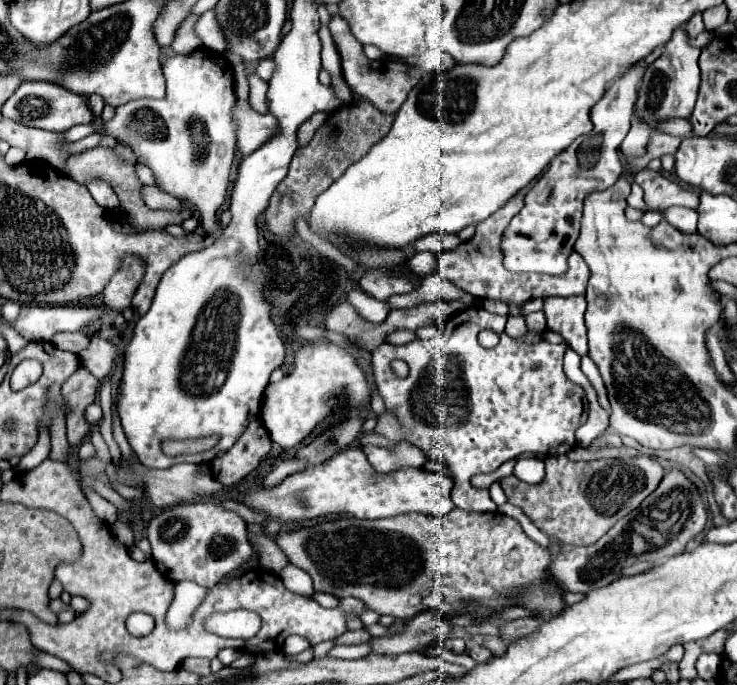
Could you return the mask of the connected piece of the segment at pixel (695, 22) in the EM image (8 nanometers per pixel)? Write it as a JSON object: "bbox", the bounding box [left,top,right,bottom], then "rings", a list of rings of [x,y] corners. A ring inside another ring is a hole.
{"bbox":[686,13,704,39],"rings":[[[698,13],[698,15],[694,15],[692,19],[690,19],[690,23],[686,23],[686,33],[688,33],[688,37],[690,39],[694,39],[700,31],[704,31],[704,21],[702,21],[702,13]]]}

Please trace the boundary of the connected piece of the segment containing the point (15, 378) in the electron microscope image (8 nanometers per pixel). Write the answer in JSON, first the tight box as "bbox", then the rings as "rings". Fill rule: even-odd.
{"bbox":[10,359,42,391],"rings":[[[24,359],[16,365],[16,369],[10,375],[10,387],[14,391],[20,391],[32,383],[36,383],[42,375],[42,365],[36,359]]]}

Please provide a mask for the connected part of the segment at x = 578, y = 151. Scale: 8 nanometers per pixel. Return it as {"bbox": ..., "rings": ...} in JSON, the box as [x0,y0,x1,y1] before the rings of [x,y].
{"bbox":[502,63,644,275],"rings":[[[636,63],[626,71],[626,75],[620,75],[608,89],[606,95],[592,107],[590,117],[594,123],[594,129],[582,137],[578,137],[566,151],[560,151],[548,165],[548,169],[540,175],[540,179],[530,187],[530,191],[524,197],[524,207],[522,211],[510,221],[504,239],[502,239],[502,251],[504,251],[504,265],[510,271],[520,271],[520,273],[548,273],[548,275],[560,275],[566,271],[566,259],[574,249],[574,243],[578,239],[580,231],[580,217],[582,217],[582,203],[590,193],[596,191],[606,191],[612,187],[620,175],[622,175],[622,161],[620,161],[620,143],[626,137],[630,129],[630,119],[634,115],[634,103],[638,101],[638,83],[642,81],[644,67]]]}

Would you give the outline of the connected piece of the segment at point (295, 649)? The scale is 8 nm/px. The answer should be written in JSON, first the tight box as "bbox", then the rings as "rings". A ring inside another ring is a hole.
{"bbox":[282,635,310,655],"rings":[[[290,635],[290,637],[286,637],[282,649],[284,649],[286,655],[298,655],[298,653],[302,653],[308,647],[310,647],[310,643],[308,643],[306,637],[302,637],[302,635]]]}

